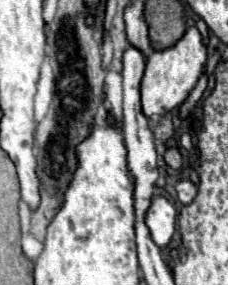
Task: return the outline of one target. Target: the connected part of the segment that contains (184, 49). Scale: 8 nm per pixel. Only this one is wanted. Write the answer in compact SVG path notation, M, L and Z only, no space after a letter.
M188 27L184 37L174 45L168 47L164 51L154 51L148 61L146 61L146 73L142 77L142 111L144 115L164 115L172 109L176 109L186 97L188 93L196 87L204 65L206 65L206 45L202 41L202 35L196 27Z

